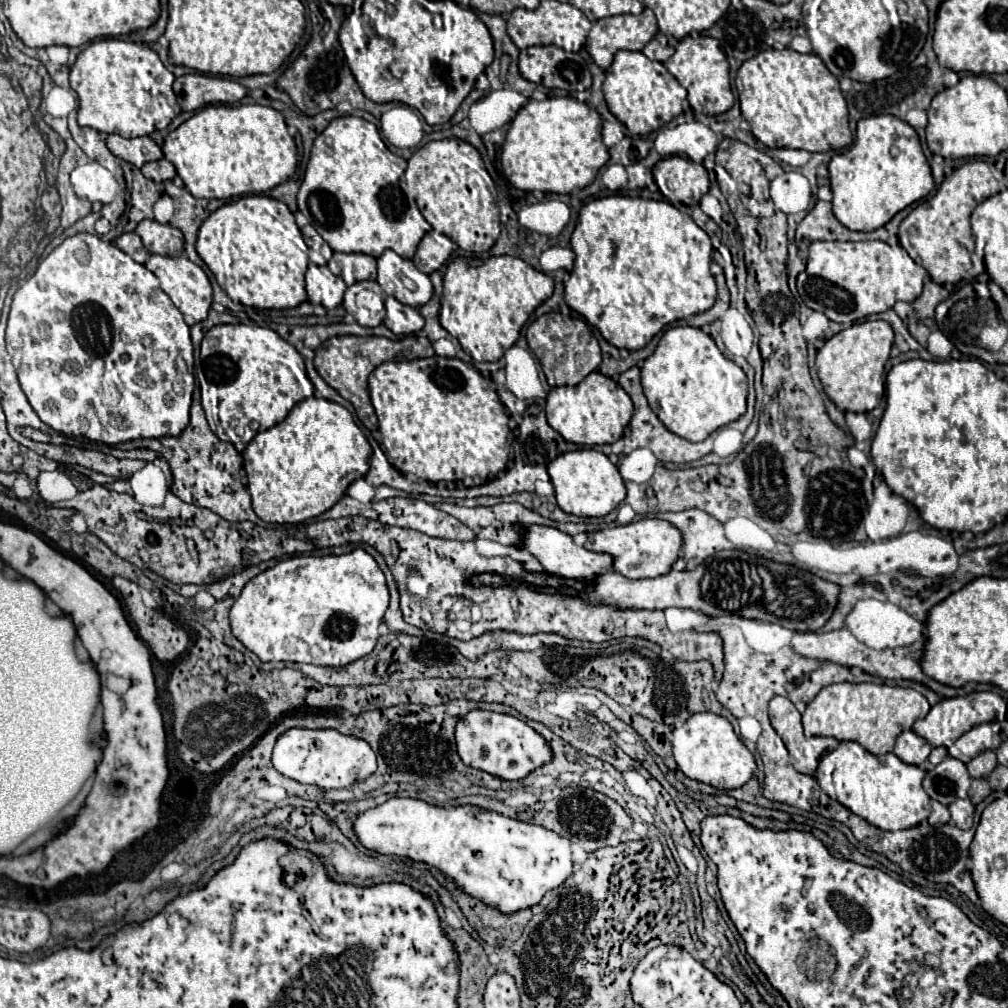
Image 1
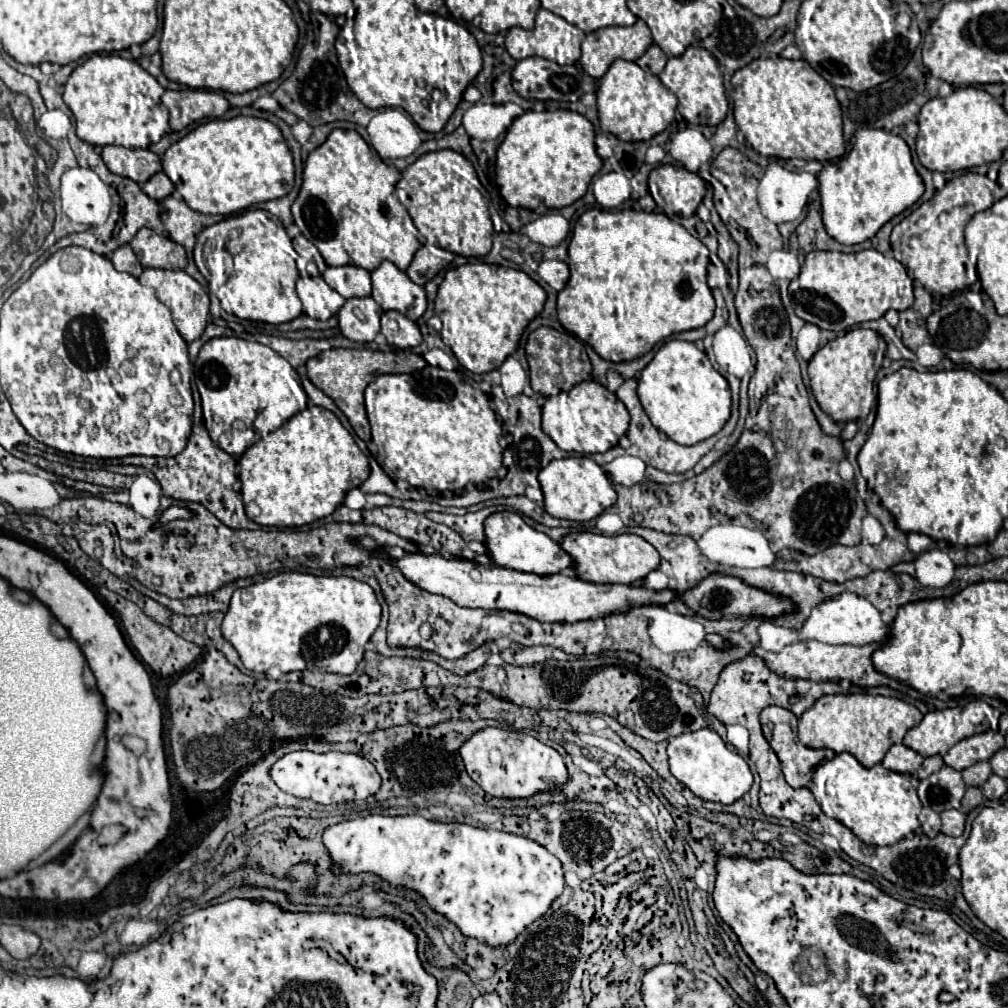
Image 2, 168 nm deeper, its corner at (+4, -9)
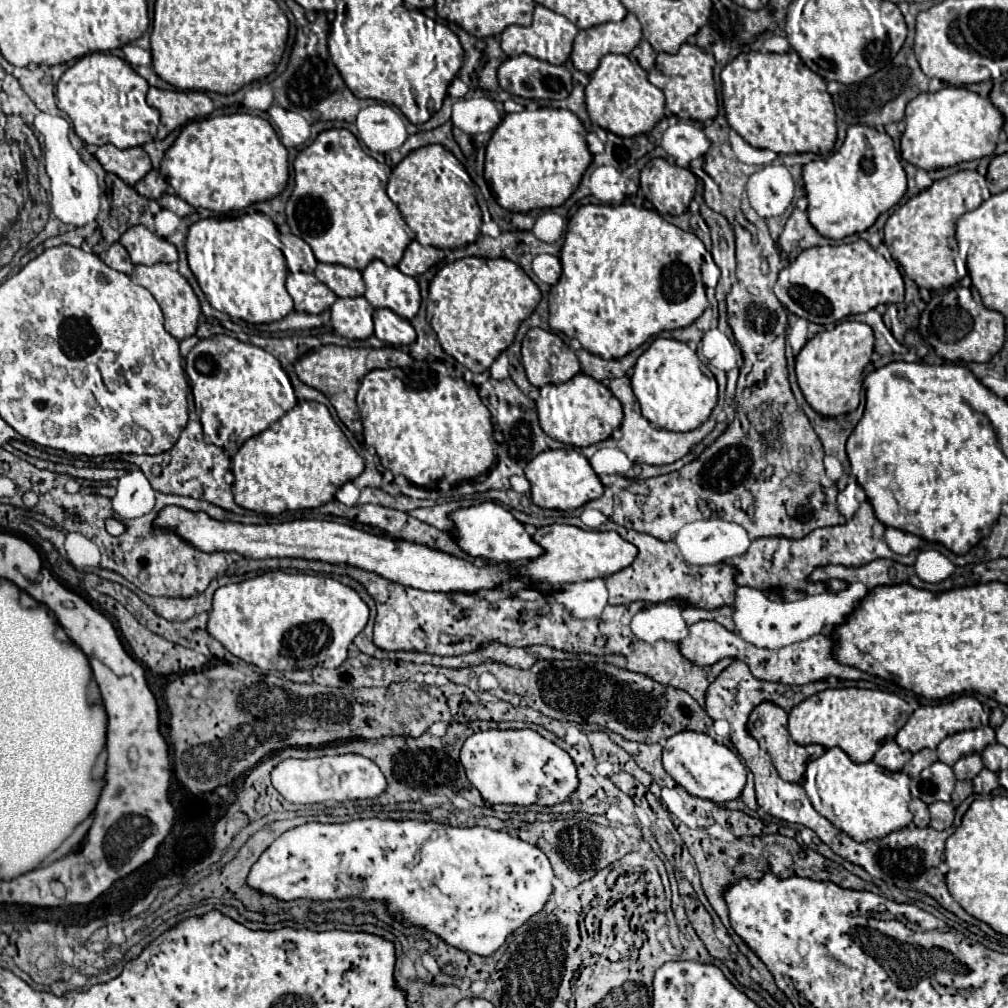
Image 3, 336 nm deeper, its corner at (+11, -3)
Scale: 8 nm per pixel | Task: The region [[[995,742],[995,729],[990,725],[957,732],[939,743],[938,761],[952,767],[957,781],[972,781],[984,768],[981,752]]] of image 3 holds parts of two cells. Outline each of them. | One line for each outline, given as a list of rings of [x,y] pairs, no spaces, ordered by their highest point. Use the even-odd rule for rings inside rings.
[[[990,725],[957,732],[939,743],[936,751],[938,761],[953,767],[963,756],[981,754],[986,746],[995,742],[995,729]]]
[[[967,754],[967,756],[957,760],[952,767],[957,781],[972,781],[973,778],[977,777],[977,774],[981,773],[983,768],[984,764],[980,754]]]

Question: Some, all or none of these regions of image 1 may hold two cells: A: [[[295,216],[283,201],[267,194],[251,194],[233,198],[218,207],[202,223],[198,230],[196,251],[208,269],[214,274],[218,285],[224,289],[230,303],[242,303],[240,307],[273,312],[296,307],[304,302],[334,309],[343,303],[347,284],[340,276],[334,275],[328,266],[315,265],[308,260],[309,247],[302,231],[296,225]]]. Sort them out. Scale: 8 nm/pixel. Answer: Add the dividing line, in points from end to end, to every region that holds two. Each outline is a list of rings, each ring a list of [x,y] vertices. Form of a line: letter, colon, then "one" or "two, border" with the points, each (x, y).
A: two, border (309, 262), (304, 274), (304, 288), (307, 301)

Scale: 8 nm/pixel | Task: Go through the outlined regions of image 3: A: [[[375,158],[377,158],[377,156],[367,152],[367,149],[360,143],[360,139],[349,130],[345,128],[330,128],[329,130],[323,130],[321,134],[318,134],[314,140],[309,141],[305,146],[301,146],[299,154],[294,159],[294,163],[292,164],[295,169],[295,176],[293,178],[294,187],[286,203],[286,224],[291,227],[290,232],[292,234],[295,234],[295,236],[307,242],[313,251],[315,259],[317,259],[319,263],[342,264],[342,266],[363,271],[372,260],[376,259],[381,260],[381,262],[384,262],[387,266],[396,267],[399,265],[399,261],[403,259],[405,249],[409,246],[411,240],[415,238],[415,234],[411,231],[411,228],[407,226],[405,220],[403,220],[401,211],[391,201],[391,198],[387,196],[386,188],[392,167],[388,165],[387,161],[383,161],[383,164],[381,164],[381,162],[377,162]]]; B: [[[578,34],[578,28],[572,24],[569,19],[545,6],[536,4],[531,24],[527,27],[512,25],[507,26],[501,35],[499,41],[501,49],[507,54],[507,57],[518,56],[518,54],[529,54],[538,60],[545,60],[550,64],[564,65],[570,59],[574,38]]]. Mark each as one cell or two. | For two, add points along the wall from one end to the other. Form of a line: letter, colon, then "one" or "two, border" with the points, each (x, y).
A: one
B: one

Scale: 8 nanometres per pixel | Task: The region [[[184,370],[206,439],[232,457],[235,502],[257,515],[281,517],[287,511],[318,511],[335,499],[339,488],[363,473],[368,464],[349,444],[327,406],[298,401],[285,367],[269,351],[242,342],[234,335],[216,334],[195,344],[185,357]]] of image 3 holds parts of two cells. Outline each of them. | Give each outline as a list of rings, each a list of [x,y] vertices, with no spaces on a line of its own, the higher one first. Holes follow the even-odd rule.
[[[216,334],[195,344],[185,357],[184,370],[192,390],[194,404],[206,439],[214,446],[235,455],[248,438],[263,432],[298,403],[296,391],[285,367],[269,351],[259,346],[242,342],[234,335]]]
[[[298,401],[277,422],[263,432],[248,438],[235,455],[232,455],[232,473],[235,480],[232,485],[235,502],[241,508],[251,510],[257,515],[281,517],[287,511],[318,511],[321,506],[335,499],[339,488],[352,482],[363,473],[368,464],[349,444],[347,436],[339,428],[327,406],[314,401]]]

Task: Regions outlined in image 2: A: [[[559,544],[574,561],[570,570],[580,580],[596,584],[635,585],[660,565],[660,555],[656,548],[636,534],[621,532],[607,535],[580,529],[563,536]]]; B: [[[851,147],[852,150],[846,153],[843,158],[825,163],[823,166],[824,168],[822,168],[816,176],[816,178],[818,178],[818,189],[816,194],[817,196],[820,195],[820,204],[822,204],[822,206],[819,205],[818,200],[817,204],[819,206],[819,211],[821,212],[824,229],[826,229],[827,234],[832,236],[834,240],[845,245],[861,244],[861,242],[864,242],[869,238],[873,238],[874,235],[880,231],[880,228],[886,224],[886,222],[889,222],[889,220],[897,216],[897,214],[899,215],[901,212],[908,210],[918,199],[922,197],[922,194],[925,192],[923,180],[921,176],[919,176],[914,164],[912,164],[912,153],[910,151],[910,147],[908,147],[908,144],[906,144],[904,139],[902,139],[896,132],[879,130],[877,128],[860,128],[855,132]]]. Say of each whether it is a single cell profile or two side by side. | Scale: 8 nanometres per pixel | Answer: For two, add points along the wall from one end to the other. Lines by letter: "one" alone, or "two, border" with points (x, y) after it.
A: one
B: one

